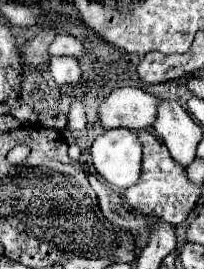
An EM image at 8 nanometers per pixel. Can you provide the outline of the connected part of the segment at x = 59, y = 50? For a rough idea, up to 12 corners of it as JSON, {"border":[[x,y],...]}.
{"border":[[58,34],[50,44],[52,56],[84,58],[86,48],[78,38]]}

